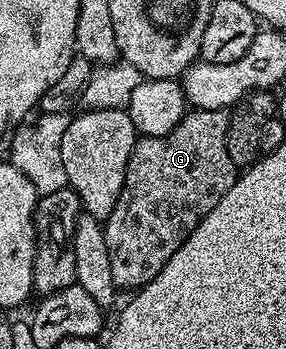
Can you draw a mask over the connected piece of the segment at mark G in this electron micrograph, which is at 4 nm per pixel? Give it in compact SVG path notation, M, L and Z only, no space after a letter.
M190 109L179 120L179 124L167 136L154 138L138 137L135 148L131 152L131 160L127 160L127 172L123 180L123 188L119 192L119 200L115 200L115 208L109 218L104 219L103 229L107 240L107 252L111 256L111 276L114 287L146 286L175 256L175 252L191 236L191 232L223 200L227 188L231 188L235 177L235 167L231 156L227 156L227 124L229 110Z

